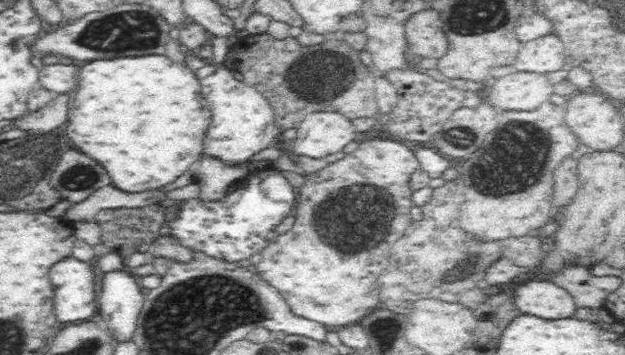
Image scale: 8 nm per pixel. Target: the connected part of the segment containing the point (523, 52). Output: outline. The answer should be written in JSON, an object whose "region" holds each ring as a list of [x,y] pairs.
{"region":[[[556,35],[544,36],[543,38],[521,44],[517,54],[517,62],[513,69],[517,68],[519,72],[533,72],[547,74],[548,72],[557,72],[568,62],[563,58],[563,52],[567,52],[564,43]]]}

